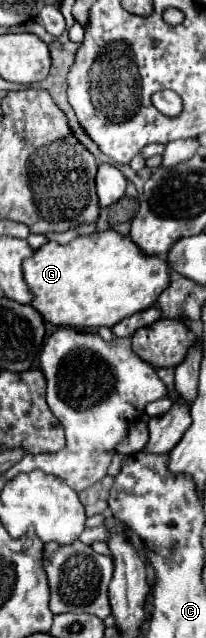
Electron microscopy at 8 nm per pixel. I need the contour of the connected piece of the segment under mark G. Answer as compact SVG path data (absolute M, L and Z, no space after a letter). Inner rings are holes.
M105 230L101 234L95 232L89 236L77 236L69 244L43 244L33 256L29 256L29 260L23 260L23 278L33 294L31 306L43 316L45 322L65 328L111 328L133 312L141 312L157 304L159 294L169 286L169 266L159 256L141 254L131 238Z

